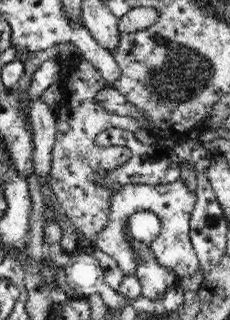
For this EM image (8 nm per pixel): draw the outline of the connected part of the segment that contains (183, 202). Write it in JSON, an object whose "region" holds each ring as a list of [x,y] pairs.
{"region":[[[181,182],[170,184],[126,184],[116,191],[112,197],[110,205],[110,214],[106,225],[102,231],[94,237],[94,243],[104,253],[113,257],[120,270],[125,275],[132,276],[136,268],[139,267],[138,258],[134,254],[134,248],[130,246],[126,238],[126,227],[129,225],[129,218],[134,213],[140,211],[152,211],[161,221],[161,230],[158,237],[149,243],[149,248],[153,251],[154,259],[164,268],[177,273],[178,278],[185,278],[194,275],[199,267],[198,255],[195,254],[190,239],[190,220],[194,213],[196,196],[191,194],[187,187]]]}

